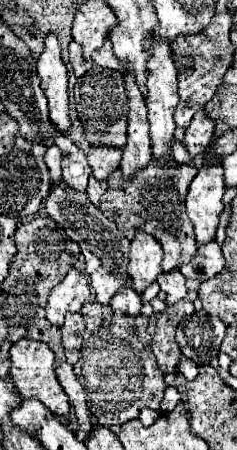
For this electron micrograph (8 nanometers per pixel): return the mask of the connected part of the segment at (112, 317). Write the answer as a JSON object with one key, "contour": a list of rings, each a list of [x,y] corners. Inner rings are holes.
{"contour":[[[87,302],[81,308],[81,314],[87,320],[87,330],[79,362],[75,364],[75,374],[83,384],[89,412],[95,420],[103,426],[103,420],[107,418],[115,422],[133,420],[139,416],[141,408],[159,410],[165,384],[153,354],[145,346],[151,342],[151,336],[147,334],[147,318],[141,314],[131,318],[113,312],[109,306],[99,306],[97,302]]]}

